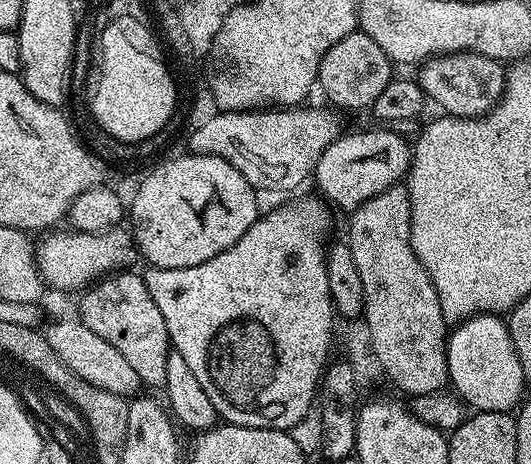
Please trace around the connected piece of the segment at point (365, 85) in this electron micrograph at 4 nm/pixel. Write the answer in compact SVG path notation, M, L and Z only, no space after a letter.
M362 30L353 31L348 37L336 41L318 66L317 90L327 99L329 106L334 109L343 107L346 111L362 111L373 108L376 97L384 90L392 78L392 64L384 49L372 41Z

